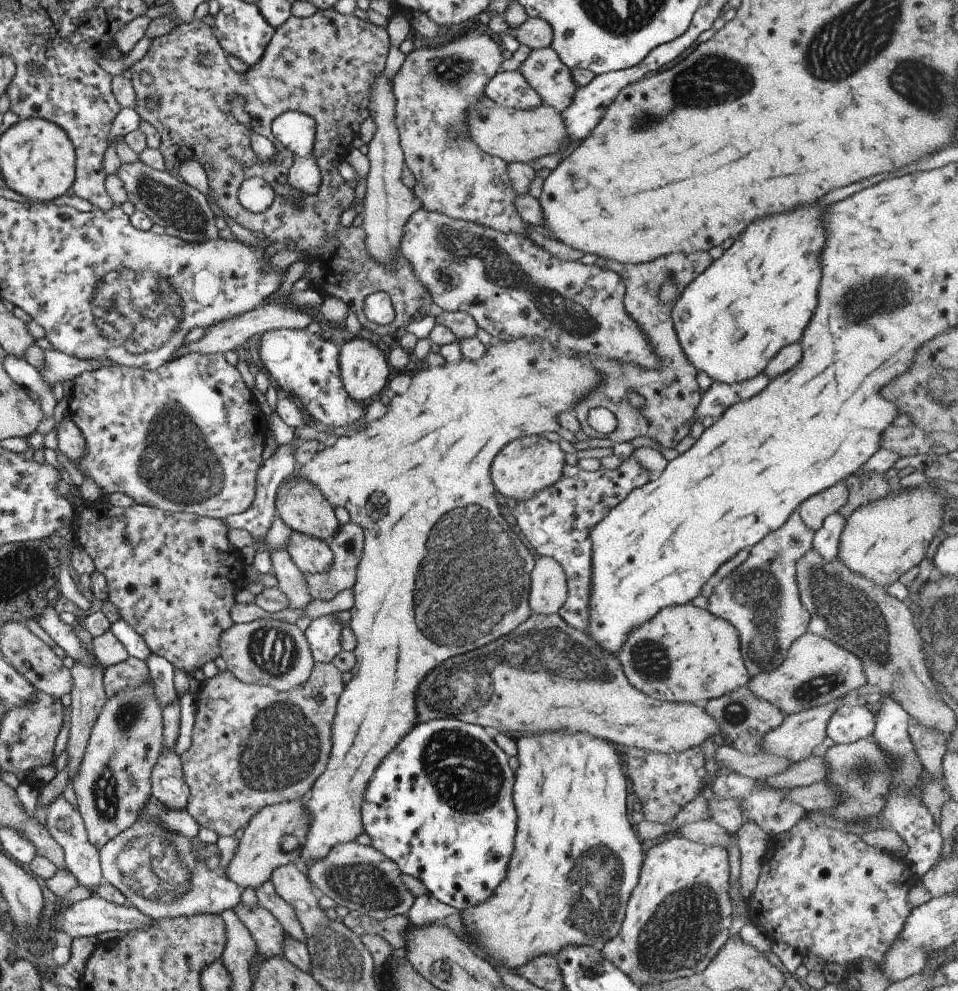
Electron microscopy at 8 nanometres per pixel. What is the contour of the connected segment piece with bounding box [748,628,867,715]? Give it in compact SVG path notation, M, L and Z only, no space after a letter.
M814 628L806 631L790 645L782 664L771 672L760 672L749 680L748 688L762 700L774 704L784 715L798 714L832 700L843 698L867 683L862 660L849 650L827 637L818 634Z

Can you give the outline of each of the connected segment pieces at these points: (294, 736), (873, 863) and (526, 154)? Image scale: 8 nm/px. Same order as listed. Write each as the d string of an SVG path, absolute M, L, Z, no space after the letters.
M330 663L313 664L310 678L298 688L288 690L288 692L278 692L271 686L258 686L246 684L236 678L230 670L219 672L215 676L209 678L206 685L200 690L200 698L196 703L196 714L194 728L192 730L192 744L190 748L182 754L182 768L184 773L184 782L189 788L189 798L187 802L187 810L190 816L200 824L201 827L210 828L218 834L219 837L232 837L236 830L244 830L250 819L260 812L260 809L266 806L272 806L276 802L290 802L290 800L300 800L310 793L312 784L316 782L316 778L326 770L326 762L328 762L328 754L330 754L330 724L334 718L334 708L336 702L340 698L340 694L344 692L346 683L342 679L342 670L338 670L336 665Z
M807 816L788 831L788 836L782 844L773 843L769 855L762 861L756 888L747 900L751 922L761 926L772 942L784 942L800 955L814 954L826 965L836 964L850 972L857 962L868 958L881 968L884 954L900 938L911 913L908 892L913 873L909 865L905 860L894 860L891 854L868 846L848 830L818 826Z
M482 104L470 106L466 110L466 124L468 124L468 134L472 138L472 142L486 154L490 156L502 158L508 163L524 163L532 164L534 160L554 154L558 150L565 150L562 144L566 142L566 126L562 120L562 111L556 110L552 106L542 105L533 109L512 109L508 107L494 106L494 108L486 108Z

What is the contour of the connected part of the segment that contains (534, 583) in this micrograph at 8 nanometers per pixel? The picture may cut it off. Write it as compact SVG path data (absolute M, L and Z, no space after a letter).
M538 558L531 570L528 604L532 613L546 616L557 613L568 598L564 568L554 558Z

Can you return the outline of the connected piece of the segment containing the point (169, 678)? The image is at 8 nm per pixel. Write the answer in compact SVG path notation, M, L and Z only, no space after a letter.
M154 652L150 653L145 663L153 680L158 702L162 706L174 704L178 700L174 686L174 666L164 656L158 656Z

